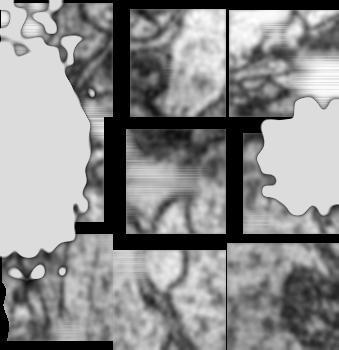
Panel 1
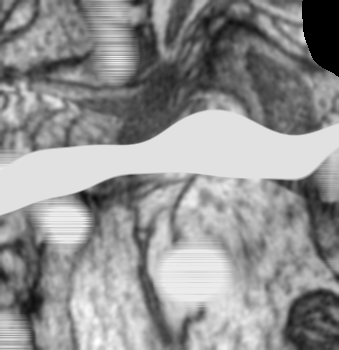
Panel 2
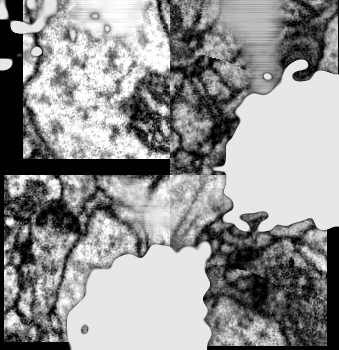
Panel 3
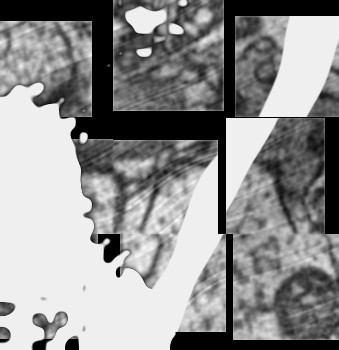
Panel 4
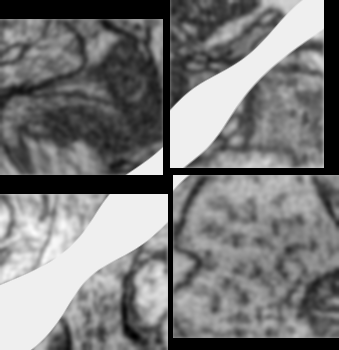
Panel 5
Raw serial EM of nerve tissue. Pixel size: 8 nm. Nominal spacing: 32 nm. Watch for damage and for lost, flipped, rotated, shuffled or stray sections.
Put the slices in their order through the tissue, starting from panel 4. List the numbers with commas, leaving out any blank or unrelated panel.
4, 5, 2, 1, 3

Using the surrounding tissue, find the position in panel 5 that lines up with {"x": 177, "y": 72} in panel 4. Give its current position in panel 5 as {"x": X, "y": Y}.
{"x": 184, "y": 60}

